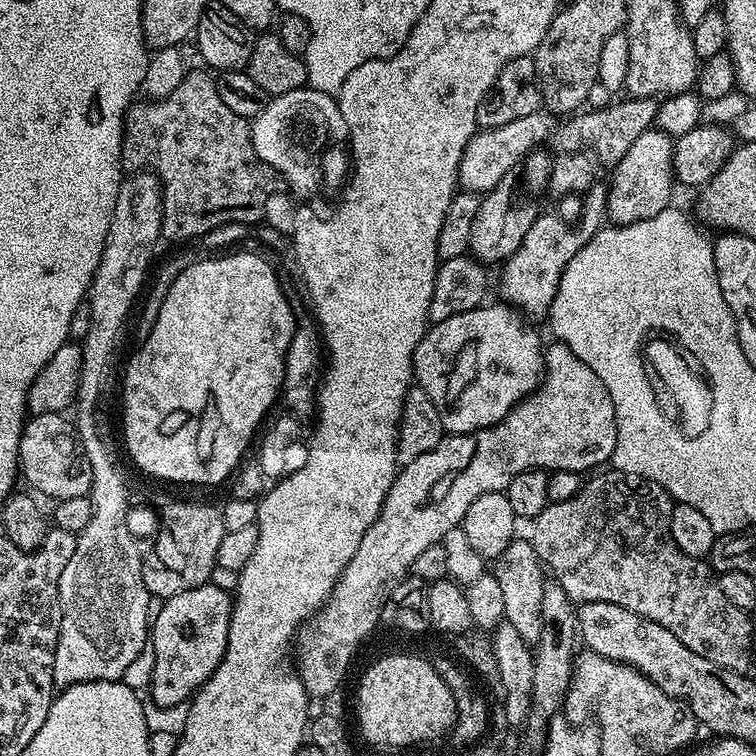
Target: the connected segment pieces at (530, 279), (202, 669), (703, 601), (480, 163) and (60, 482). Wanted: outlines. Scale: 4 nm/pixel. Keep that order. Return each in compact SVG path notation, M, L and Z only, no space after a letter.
M597 182L588 192L583 193L584 213L576 224L562 222L562 218L555 214L541 214L534 226L530 226L526 238L522 238L522 246L518 246L516 253L503 261L504 273L500 276L503 303L522 310L528 318L540 316L543 312L545 315L551 309L566 266L574 258L574 254L578 254L578 250L582 250L582 246L605 227L610 195L609 185L605 184Z
M209 582L167 597L157 612L155 609L150 620L150 645L154 652L151 703L158 707L183 705L218 670L228 645L232 601L226 590L218 590Z
M604 471L596 474L601 474L601 476L596 476L593 480L585 479L573 497L565 501L548 503L531 521L530 539L547 575L556 580L558 586L562 586L562 590L566 590L566 594L577 605L586 602L610 602L614 606L622 606L650 622L658 622L658 626L666 626L666 630L670 630L670 634L674 634L674 638L678 638L678 642L682 642L682 646L690 646L690 650L694 650L694 654L702 654L702 658L706 658L706 662L714 662L714 666L722 666L722 670L747 673L748 667L752 664L752 620L748 617L751 615L745 609L734 606L734 602L730 602L730 598L726 598L726 594L722 594L722 586L711 563L694 558L690 554L682 554L682 550L678 550L678 546L670 534L670 514L674 503L672 497L662 486L658 486L658 482L650 482L646 478L625 472Z
M541 106L534 114L526 114L526 118L518 118L515 122L506 122L501 128L485 128L477 131L470 138L466 150L462 154L462 162L458 170L458 184L463 191L487 194L502 182L504 175L512 168L524 163L524 159L537 146L547 145L550 134L556 128L557 117Z
M61 413L36 414L25 423L24 432L20 436L20 466L19 475L29 484L27 487L33 493L41 497L49 496L52 502L59 502L66 498L78 498L88 496L92 490L92 471L90 462L84 453L83 443L78 439L78 433L71 419L67 420L67 415Z

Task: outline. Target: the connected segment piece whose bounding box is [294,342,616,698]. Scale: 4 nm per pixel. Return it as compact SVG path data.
M559 342L547 345L544 354L544 375L540 386L516 404L506 418L494 426L483 428L481 432L448 434L428 453L418 454L418 458L407 461L397 471L394 482L384 499L378 518L362 534L354 558L338 578L332 596L324 607L304 621L294 637L294 652L300 655L298 675L309 697L328 696L344 680L360 643L381 623L380 615L386 598L409 575L414 566L414 558L426 550L426 546L439 544L450 530L461 527L466 510L482 494L504 492L514 478L524 471L545 469L572 471L584 474L587 468L599 469L611 461L616 445L616 415L614 402L610 402L610 390L602 386L602 378L575 356L568 347Z

